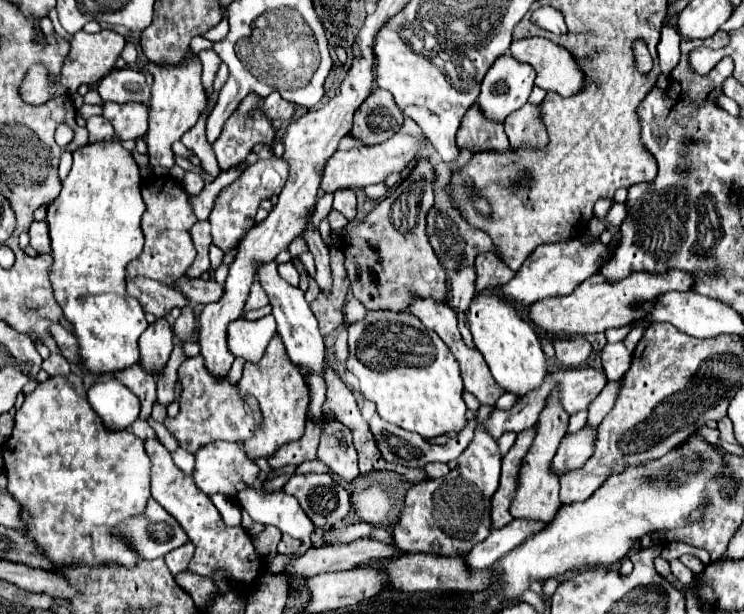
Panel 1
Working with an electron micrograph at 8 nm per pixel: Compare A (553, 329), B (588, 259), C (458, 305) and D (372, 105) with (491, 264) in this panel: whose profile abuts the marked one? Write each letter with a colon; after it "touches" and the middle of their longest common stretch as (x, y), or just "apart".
A: apart
B: touches (507, 283)
C: touches (475, 279)
D: apart

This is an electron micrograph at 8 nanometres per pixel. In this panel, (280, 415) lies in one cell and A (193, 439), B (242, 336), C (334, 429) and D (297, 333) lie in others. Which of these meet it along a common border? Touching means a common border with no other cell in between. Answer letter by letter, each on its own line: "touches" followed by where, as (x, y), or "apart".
A: touches (259, 408)
B: touches (263, 353)
C: apart
D: touches (286, 350)

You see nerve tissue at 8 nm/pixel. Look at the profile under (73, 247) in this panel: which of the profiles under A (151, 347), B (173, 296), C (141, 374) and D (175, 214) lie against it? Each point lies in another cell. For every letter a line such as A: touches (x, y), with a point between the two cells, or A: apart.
A: touches (138, 343)
B: touches (132, 297)
C: touches (125, 368)
D: touches (140, 228)

